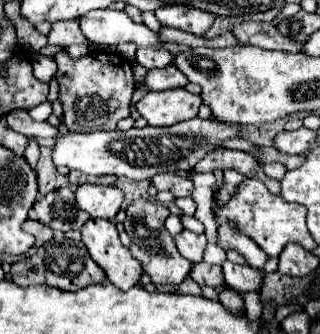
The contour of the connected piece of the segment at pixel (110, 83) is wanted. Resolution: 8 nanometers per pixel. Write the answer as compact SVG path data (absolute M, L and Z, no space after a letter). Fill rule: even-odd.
M65 50L53 56L57 62L59 102L63 106L63 124L69 132L95 132L115 130L121 118L131 116L131 96L135 90L131 64L115 52L93 50L87 56L73 60Z

